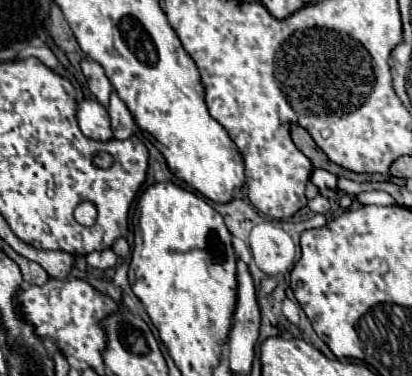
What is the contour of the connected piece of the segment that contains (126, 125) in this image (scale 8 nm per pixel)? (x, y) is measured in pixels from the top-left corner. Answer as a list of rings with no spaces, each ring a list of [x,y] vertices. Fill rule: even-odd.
[[[117,92],[111,94],[111,104],[109,104],[107,112],[109,112],[109,118],[111,118],[115,138],[125,140],[135,132],[135,120],[133,120],[129,108],[125,106],[125,102],[117,96]]]

